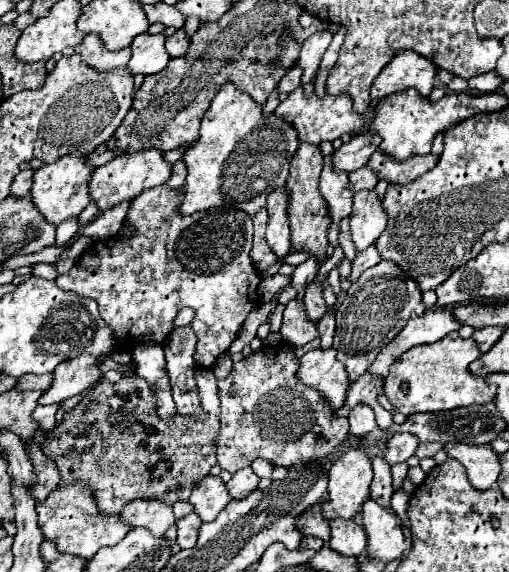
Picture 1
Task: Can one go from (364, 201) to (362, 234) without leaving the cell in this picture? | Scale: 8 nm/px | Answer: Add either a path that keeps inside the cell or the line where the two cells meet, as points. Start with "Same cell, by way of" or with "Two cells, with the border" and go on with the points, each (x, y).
Same cell, by way of (367, 227)

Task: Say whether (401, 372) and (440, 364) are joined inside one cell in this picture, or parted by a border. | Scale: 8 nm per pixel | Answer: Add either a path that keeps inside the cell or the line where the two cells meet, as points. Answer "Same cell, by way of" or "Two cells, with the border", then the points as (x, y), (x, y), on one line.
Same cell, by way of (423, 375)

